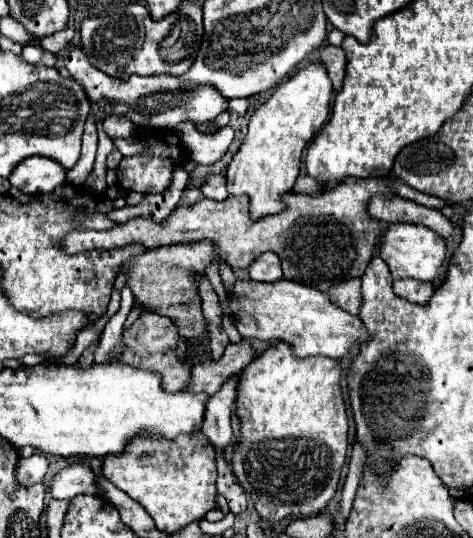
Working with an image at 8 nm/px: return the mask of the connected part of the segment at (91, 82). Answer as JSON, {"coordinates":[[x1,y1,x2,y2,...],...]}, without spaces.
{"coordinates":[[74,44,68,46,68,52,62,56,62,64,70,72,72,80,76,80,84,88,84,92,90,100,90,106,92,106,92,112,90,112,90,116,84,124,80,160,72,170,68,170,68,182,72,182,76,186,82,186,92,172,94,156,96,156,96,142,98,142,98,128,96,128,98,120,104,120,106,116,114,116,114,114,116,116,124,114,138,128,140,126,146,126,146,128,176,128,184,120,194,122,194,124,212,120,220,112,224,112,226,104,228,104,210,86,182,88,182,84,178,84,176,76,174,78,172,76,130,76,128,80,106,76,102,70,98,70,90,62,90,56,84,52,84,48,74,46]]}

